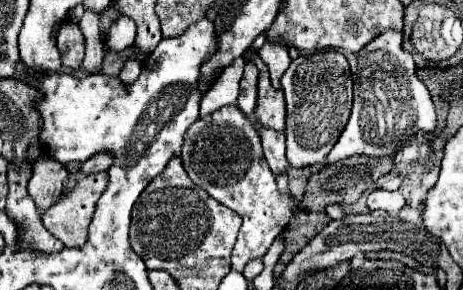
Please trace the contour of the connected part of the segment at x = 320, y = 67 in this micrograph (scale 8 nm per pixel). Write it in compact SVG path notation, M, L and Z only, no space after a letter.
M330 50L310 56L298 56L292 60L290 68L282 76L282 92L286 96L286 152L288 152L288 164L292 168L304 170L314 164L324 164L328 152L336 144L342 128L346 126L346 120L350 118L352 108L352 76L350 66L344 54Z

